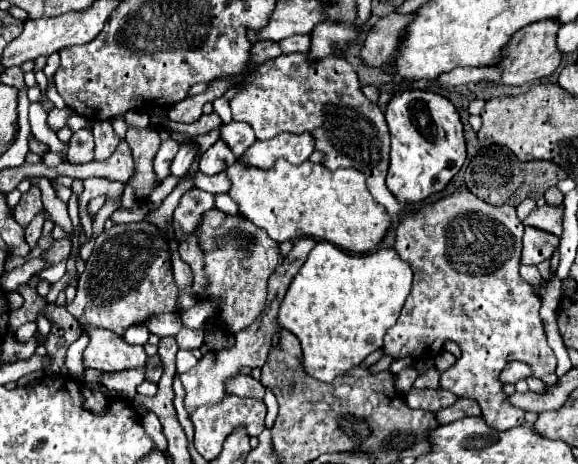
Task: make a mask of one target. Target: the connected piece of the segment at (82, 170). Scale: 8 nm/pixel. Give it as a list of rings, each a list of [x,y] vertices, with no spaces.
[[[122,141],[118,145],[118,149],[112,153],[112,157],[108,157],[106,161],[92,161],[86,165],[72,165],[68,161],[62,161],[58,167],[50,169],[44,165],[44,161],[40,161],[38,165],[30,165],[24,163],[18,167],[18,171],[26,177],[30,175],[42,175],[46,179],[56,179],[62,175],[68,175],[72,179],[86,179],[86,177],[104,177],[110,181],[120,181],[120,183],[128,183],[128,179],[134,175],[134,161],[132,161],[132,153],[126,141]]]

